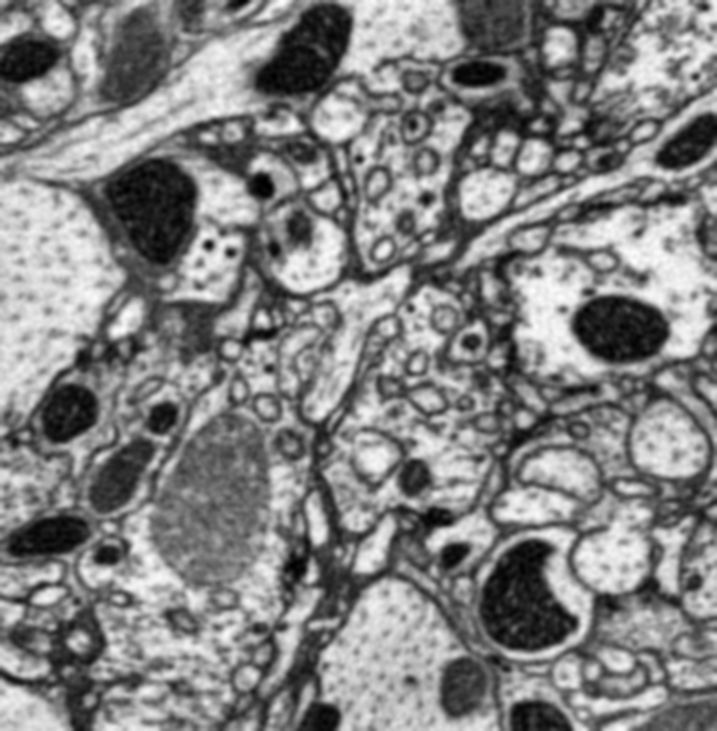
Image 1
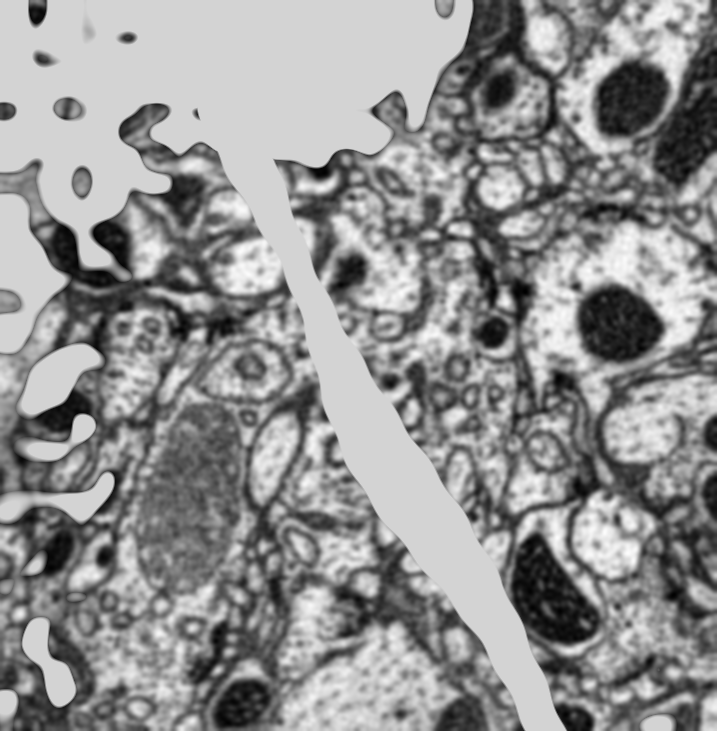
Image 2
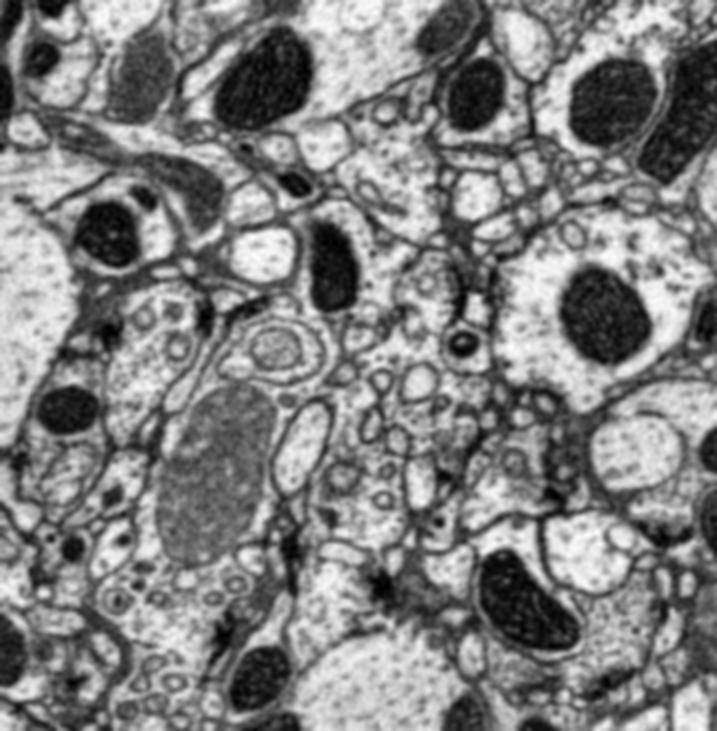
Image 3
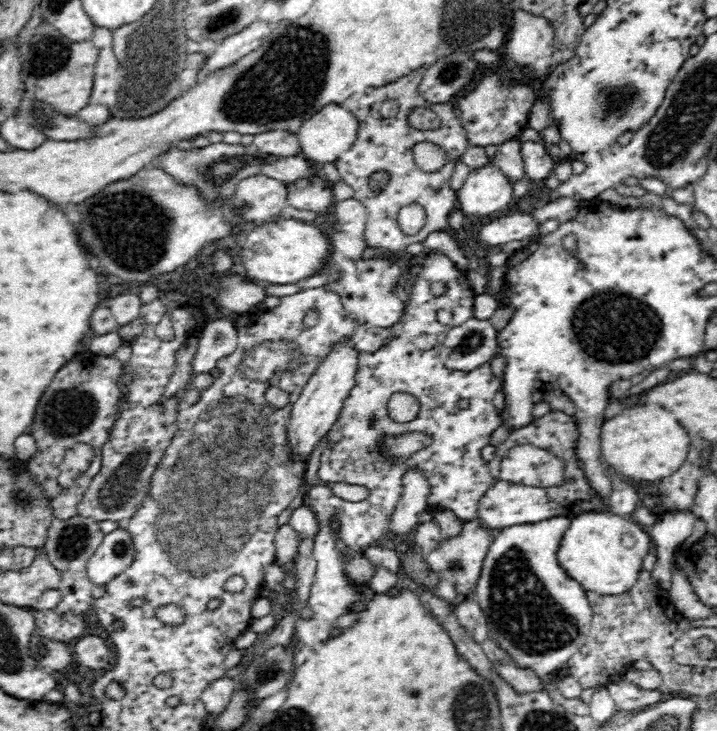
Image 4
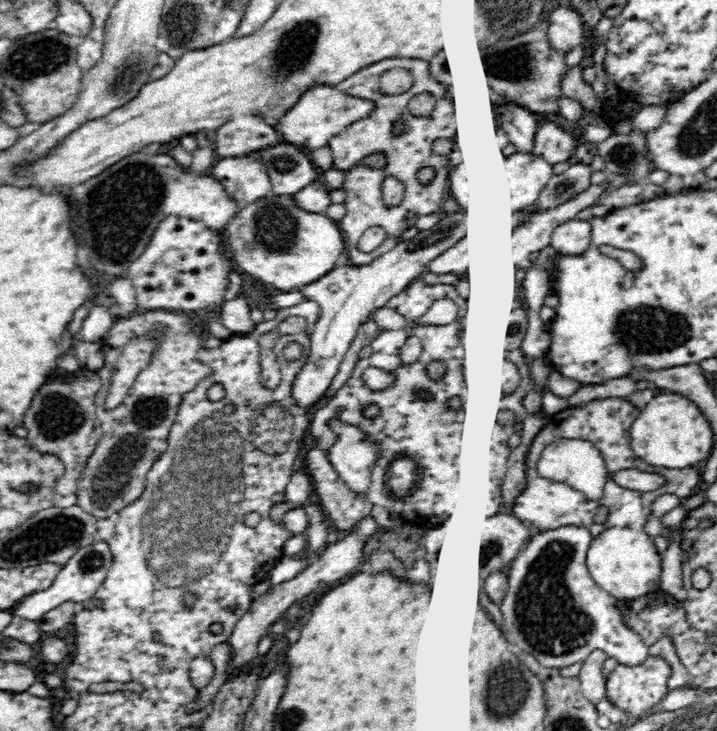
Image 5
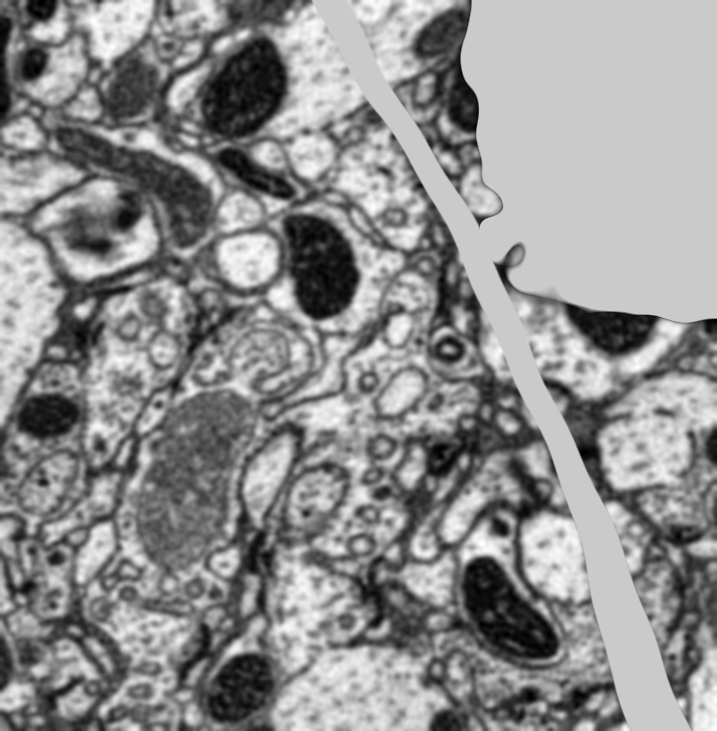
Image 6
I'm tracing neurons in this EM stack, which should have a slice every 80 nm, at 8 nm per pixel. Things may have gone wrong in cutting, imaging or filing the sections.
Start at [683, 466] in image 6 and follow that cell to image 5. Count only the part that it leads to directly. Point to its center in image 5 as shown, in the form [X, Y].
[670, 434]

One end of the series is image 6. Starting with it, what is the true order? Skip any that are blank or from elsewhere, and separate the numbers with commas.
6, 3, 2, 4, 1, 5

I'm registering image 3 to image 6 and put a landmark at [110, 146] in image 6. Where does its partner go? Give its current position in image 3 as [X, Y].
[118, 142]

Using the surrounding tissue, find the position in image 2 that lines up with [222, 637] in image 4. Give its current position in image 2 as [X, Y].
[198, 665]

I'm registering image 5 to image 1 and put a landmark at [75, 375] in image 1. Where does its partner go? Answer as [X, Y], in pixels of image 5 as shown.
[51, 382]

